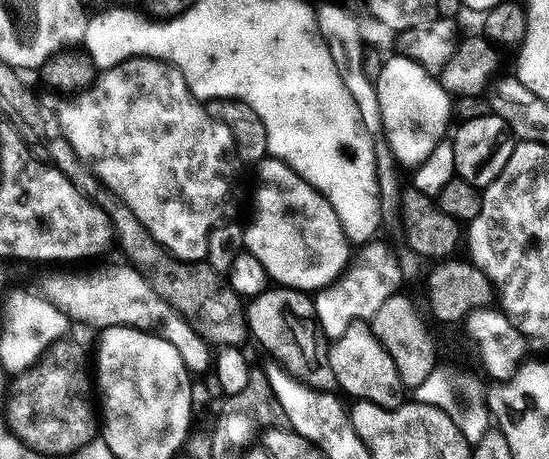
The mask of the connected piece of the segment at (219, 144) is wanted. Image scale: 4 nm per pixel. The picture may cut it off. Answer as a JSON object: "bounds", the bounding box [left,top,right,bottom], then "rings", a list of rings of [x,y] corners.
{"bounds":[54,57,237,262],"rings":[[[129,57],[121,65],[103,70],[88,88],[81,89],[69,97],[72,97],[69,101],[62,102],[58,107],[55,106],[54,112],[62,127],[62,135],[68,140],[70,147],[74,147],[80,162],[98,178],[101,185],[105,185],[115,197],[120,198],[123,205],[130,207],[130,211],[134,211],[142,227],[150,231],[150,235],[163,249],[167,249],[180,261],[203,262],[208,256],[208,236],[213,225],[217,224],[219,217],[216,216],[220,213],[220,205],[227,203],[228,196],[232,193],[232,180],[236,177],[237,162],[234,160],[236,148],[234,139],[230,135],[230,127],[226,127],[226,123],[211,117],[207,108],[202,104],[201,98],[196,97],[190,91],[182,71],[178,71],[166,61],[155,61],[152,57]]]}

